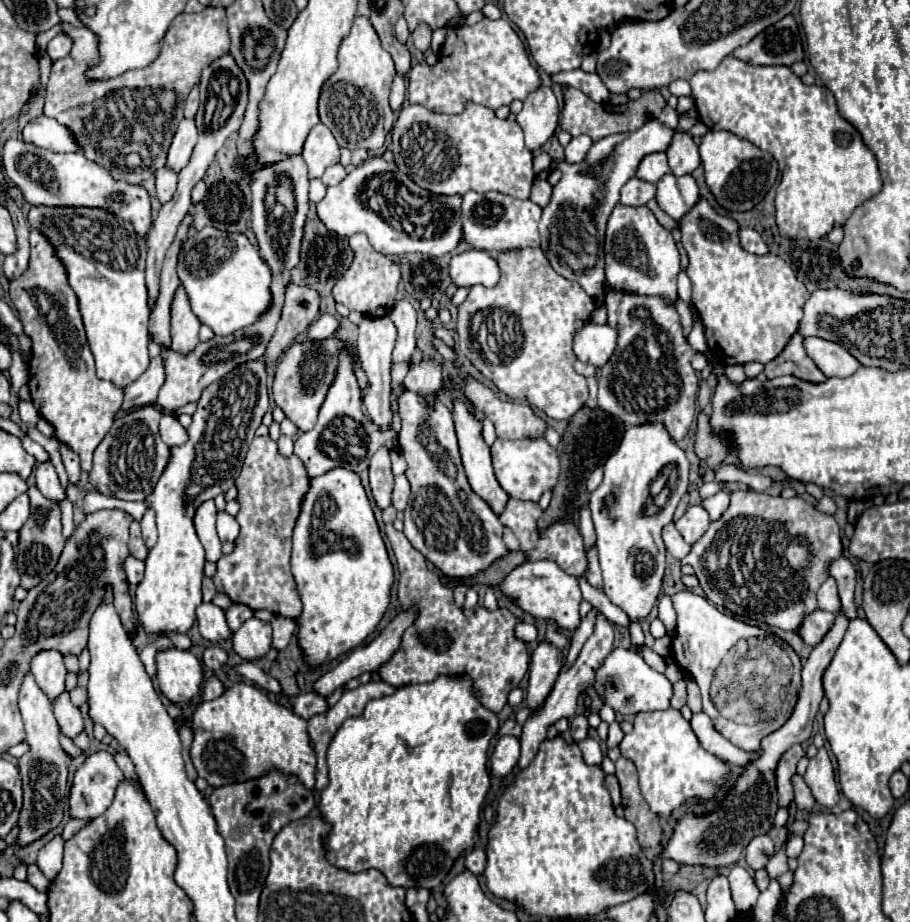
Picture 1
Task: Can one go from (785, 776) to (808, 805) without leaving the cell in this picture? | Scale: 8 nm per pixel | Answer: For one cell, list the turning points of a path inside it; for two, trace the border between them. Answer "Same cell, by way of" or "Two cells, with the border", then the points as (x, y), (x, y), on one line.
Two cells, with the border (794, 805), (794, 788), (792, 785), (792, 779), (794, 778), (794, 775), (797, 774)

